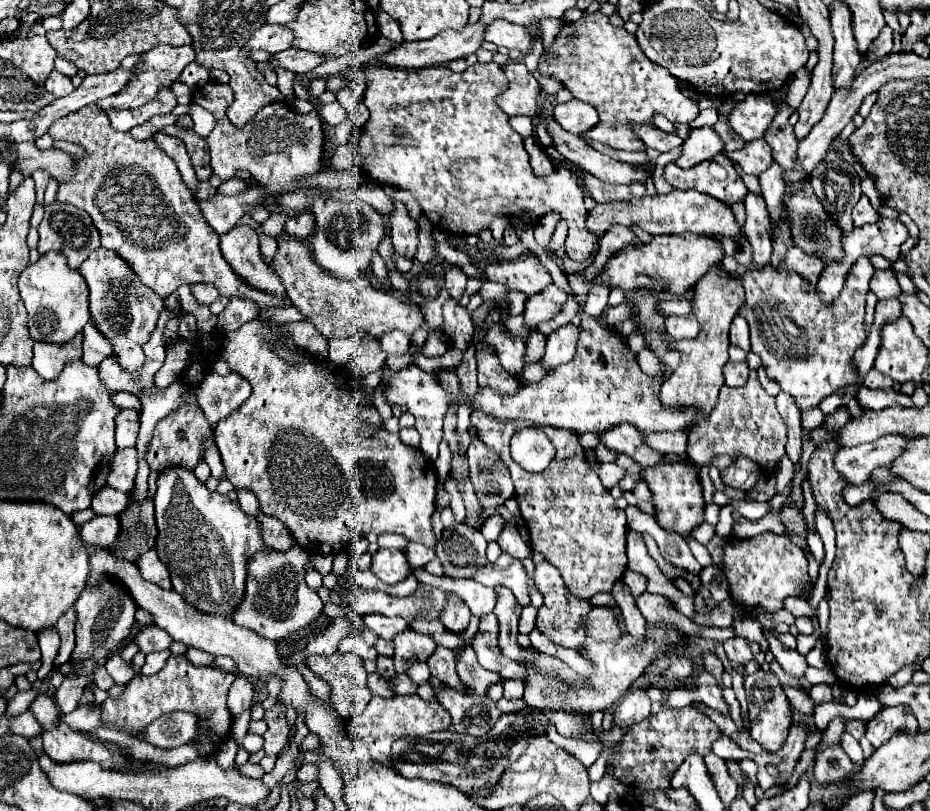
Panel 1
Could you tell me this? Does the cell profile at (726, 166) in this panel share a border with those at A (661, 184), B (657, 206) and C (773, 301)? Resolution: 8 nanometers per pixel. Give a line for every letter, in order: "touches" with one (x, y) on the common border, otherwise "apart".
A: touches (666, 179)
B: touches (704, 194)
C: apart

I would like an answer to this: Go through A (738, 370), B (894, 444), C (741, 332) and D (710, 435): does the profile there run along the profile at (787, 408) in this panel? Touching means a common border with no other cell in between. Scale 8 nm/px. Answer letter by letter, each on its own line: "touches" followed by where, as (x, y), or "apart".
A: apart
B: apart
C: apart
D: touches (783, 423)

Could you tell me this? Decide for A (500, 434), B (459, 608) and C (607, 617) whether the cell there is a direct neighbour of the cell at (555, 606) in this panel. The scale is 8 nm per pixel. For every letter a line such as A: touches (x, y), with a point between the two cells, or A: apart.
A: touches (564, 583)
B: apart
C: touches (584, 622)

